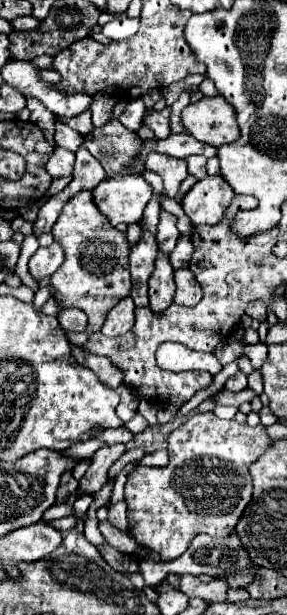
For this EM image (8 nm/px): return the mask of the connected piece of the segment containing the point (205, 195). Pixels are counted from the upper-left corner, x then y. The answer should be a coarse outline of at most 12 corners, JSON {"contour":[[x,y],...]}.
{"contour":[[223,177],[197,181],[181,207],[193,225],[223,219],[235,193]]}

